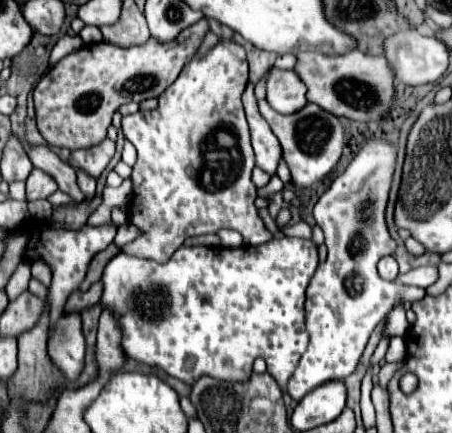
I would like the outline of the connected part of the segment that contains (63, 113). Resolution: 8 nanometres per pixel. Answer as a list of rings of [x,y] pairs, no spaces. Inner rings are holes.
[[[201,19],[183,29],[171,43],[159,43],[155,37],[149,37],[143,45],[123,49],[101,41],[85,45],[63,57],[47,71],[47,75],[43,75],[33,91],[41,135],[49,145],[67,147],[71,151],[99,145],[107,139],[111,117],[123,103],[141,103],[145,99],[159,97],[179,77],[183,65],[197,53],[207,29],[207,21]]]

